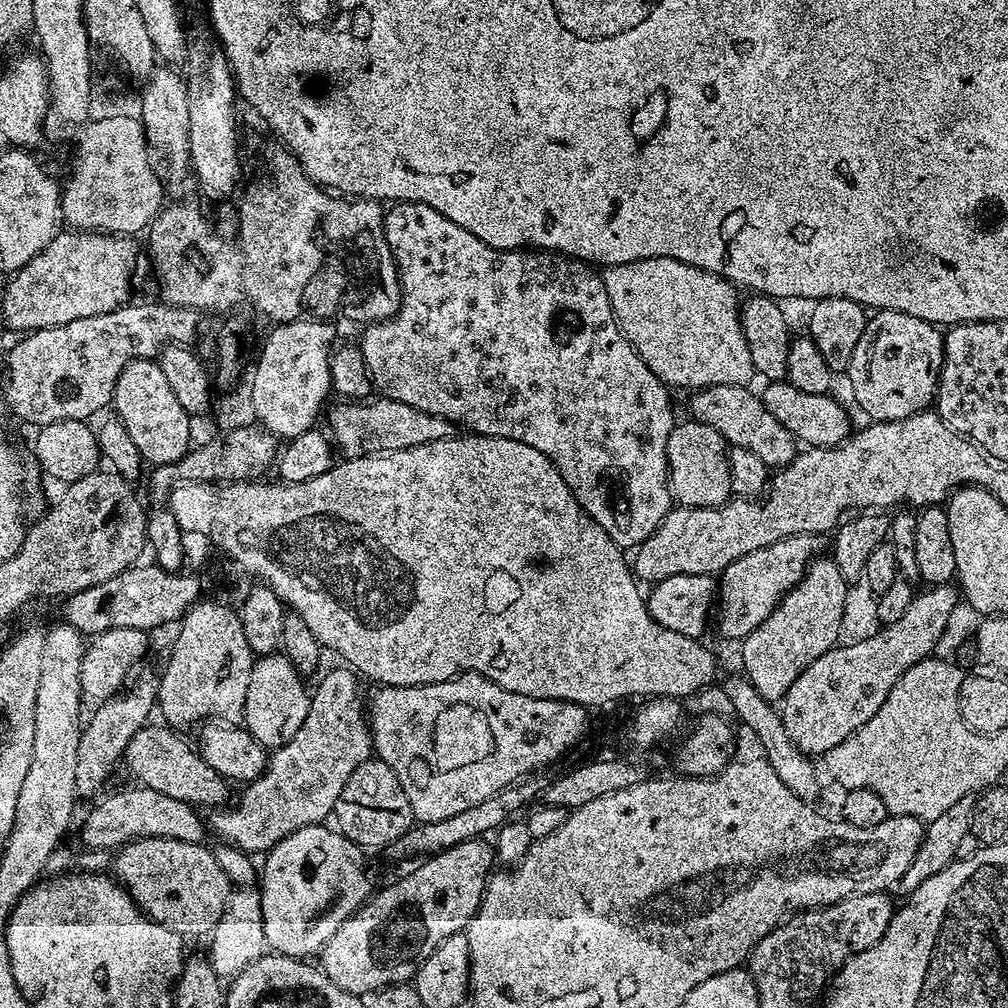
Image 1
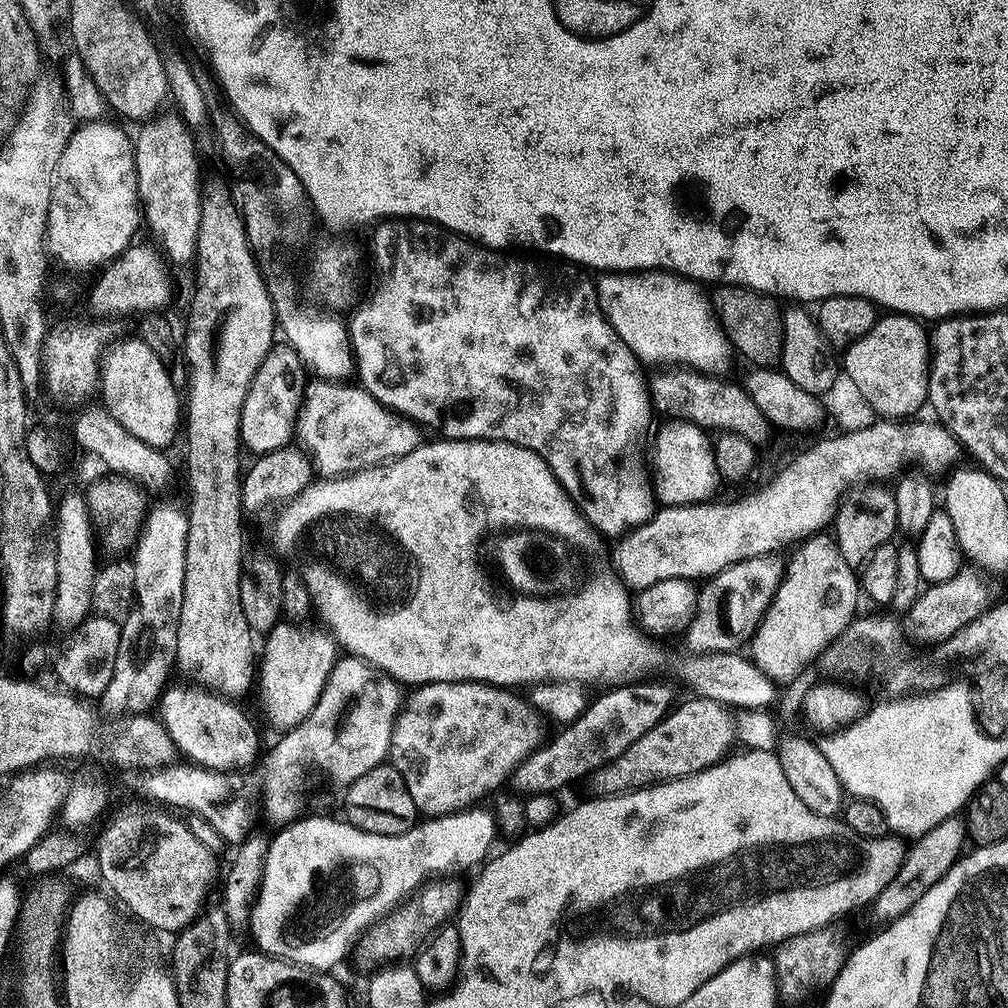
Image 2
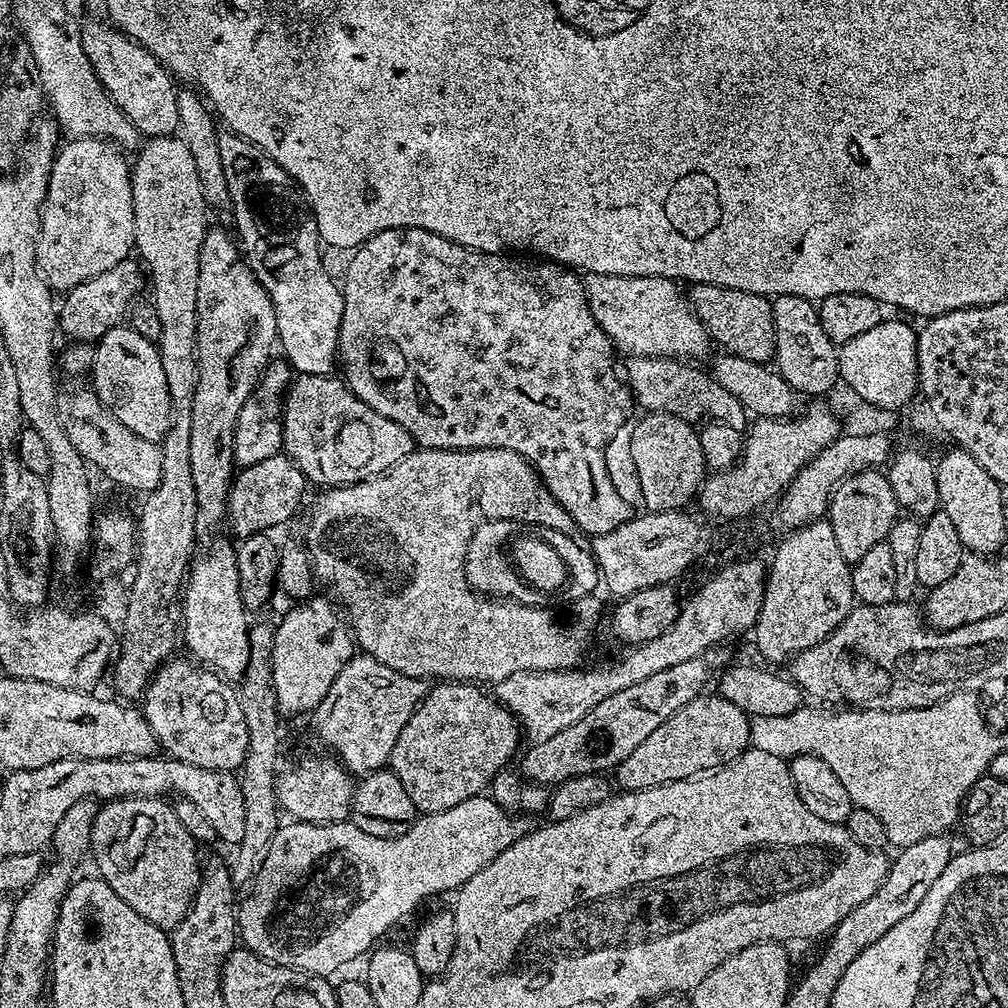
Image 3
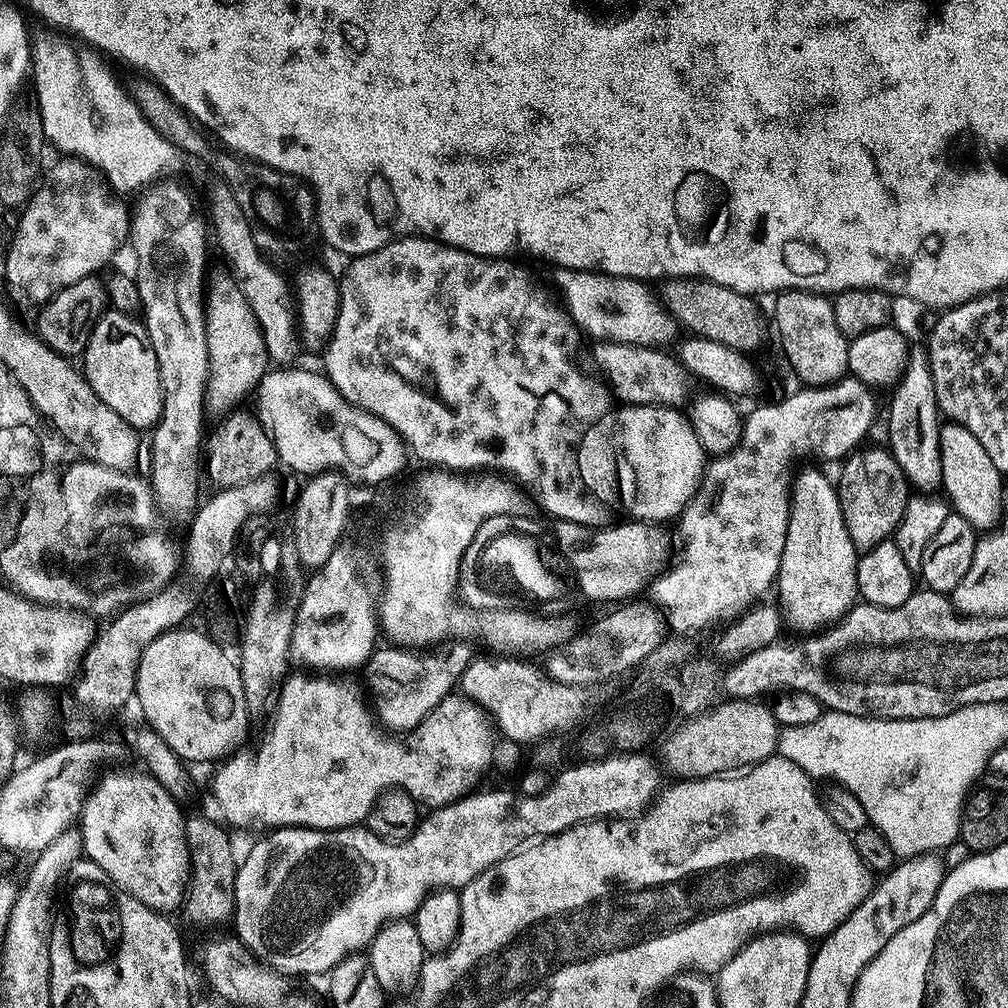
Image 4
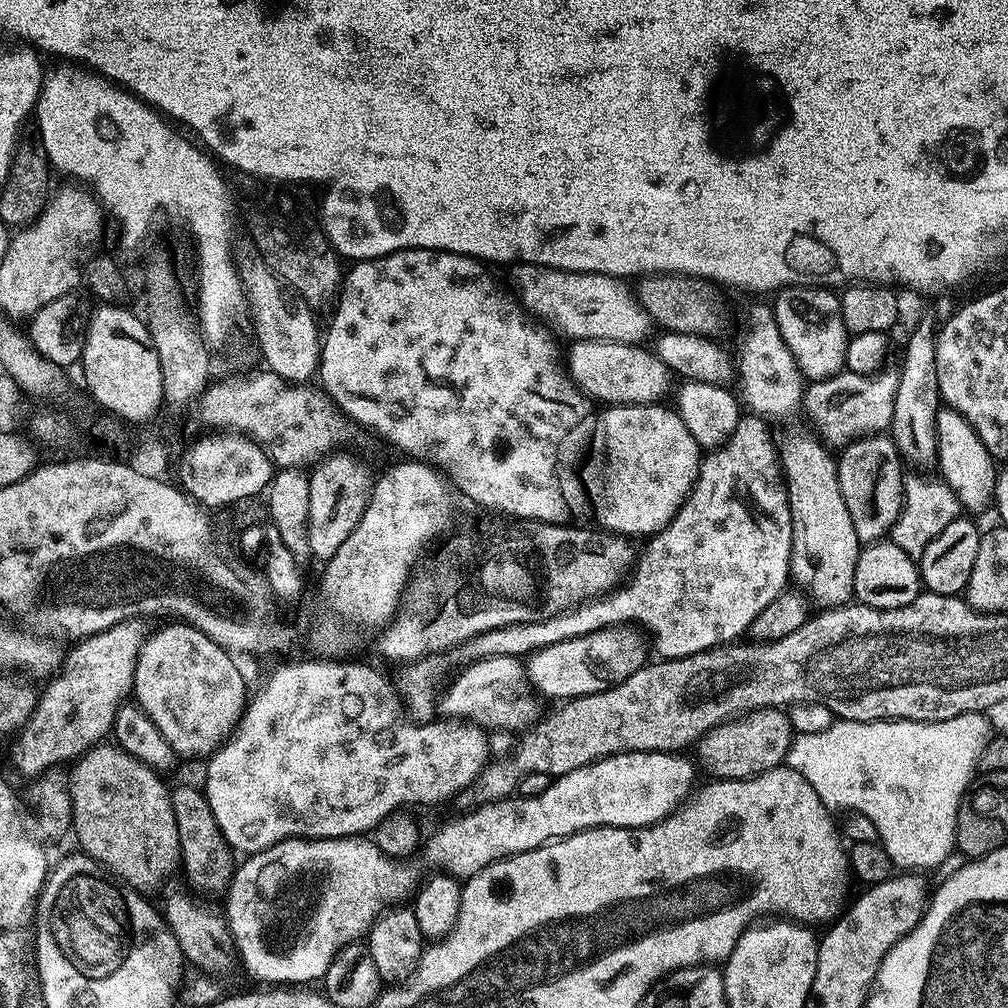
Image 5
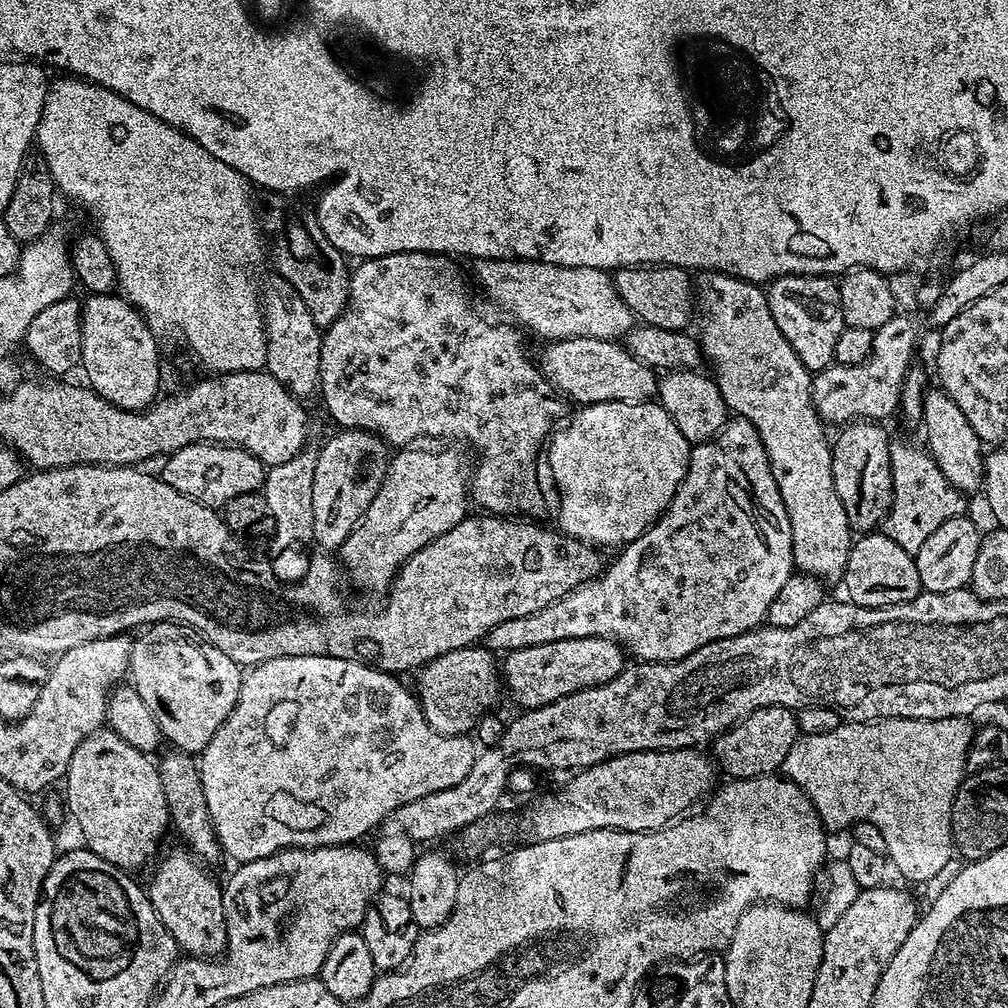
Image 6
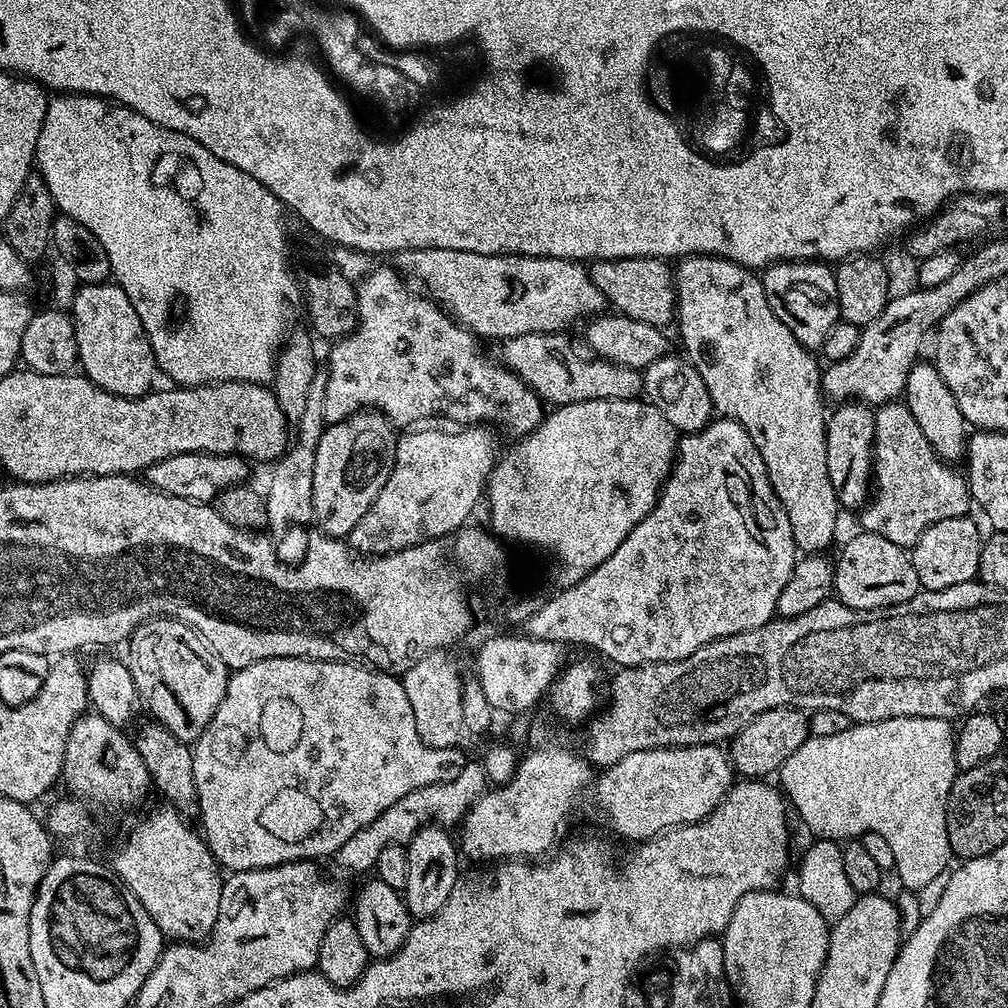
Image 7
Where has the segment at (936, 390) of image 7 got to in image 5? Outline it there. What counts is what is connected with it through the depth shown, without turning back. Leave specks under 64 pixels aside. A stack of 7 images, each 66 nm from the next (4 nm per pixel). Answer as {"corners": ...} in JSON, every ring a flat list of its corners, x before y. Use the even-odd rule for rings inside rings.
{"corners":[[941,410,936,414,936,459,938,472,941,472,939,475,956,495,961,509,980,512,987,504,989,507,993,503,998,475,997,461,986,450,975,430,957,412]]}

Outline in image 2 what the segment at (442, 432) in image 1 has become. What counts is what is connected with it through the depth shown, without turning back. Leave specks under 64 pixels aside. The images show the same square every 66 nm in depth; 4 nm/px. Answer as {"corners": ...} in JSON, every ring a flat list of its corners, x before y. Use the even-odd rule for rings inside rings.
{"corners":[[319,378,313,381,304,391,295,435,309,452,321,477,344,476,348,472,372,468,375,464,387,464,402,454,410,454,410,450,422,442,421,425,403,413,387,408,366,389,352,382]]}

